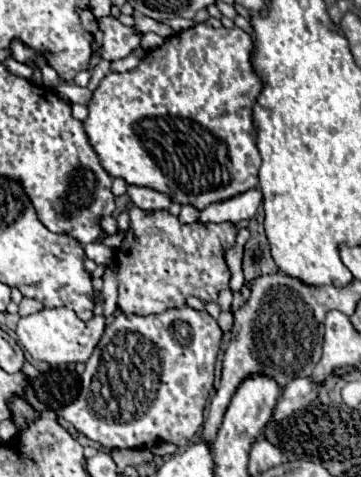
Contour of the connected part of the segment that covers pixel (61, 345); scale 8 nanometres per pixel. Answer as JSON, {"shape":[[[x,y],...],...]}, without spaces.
{"shape":[[[43,308],[37,314],[25,316],[17,324],[17,336],[21,346],[35,358],[43,360],[52,368],[66,365],[67,362],[87,362],[93,348],[97,346],[101,334],[105,328],[105,318],[103,316],[93,316],[91,320],[81,320],[77,314],[69,308],[53,308],[47,310]]]}

